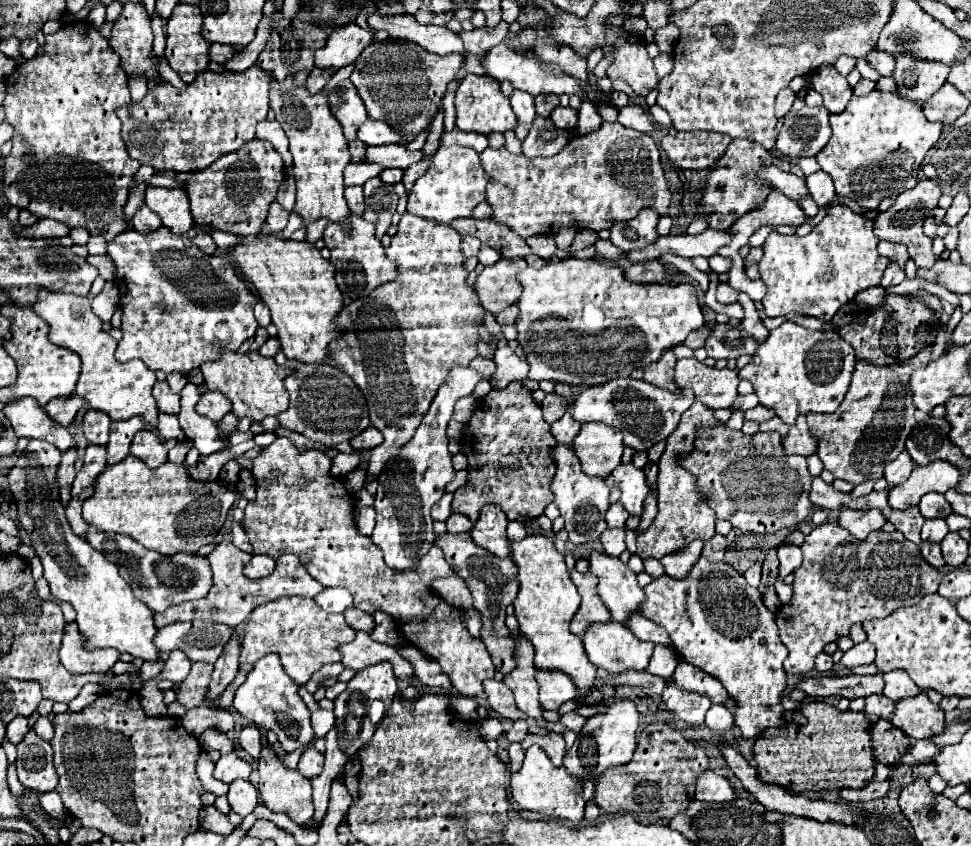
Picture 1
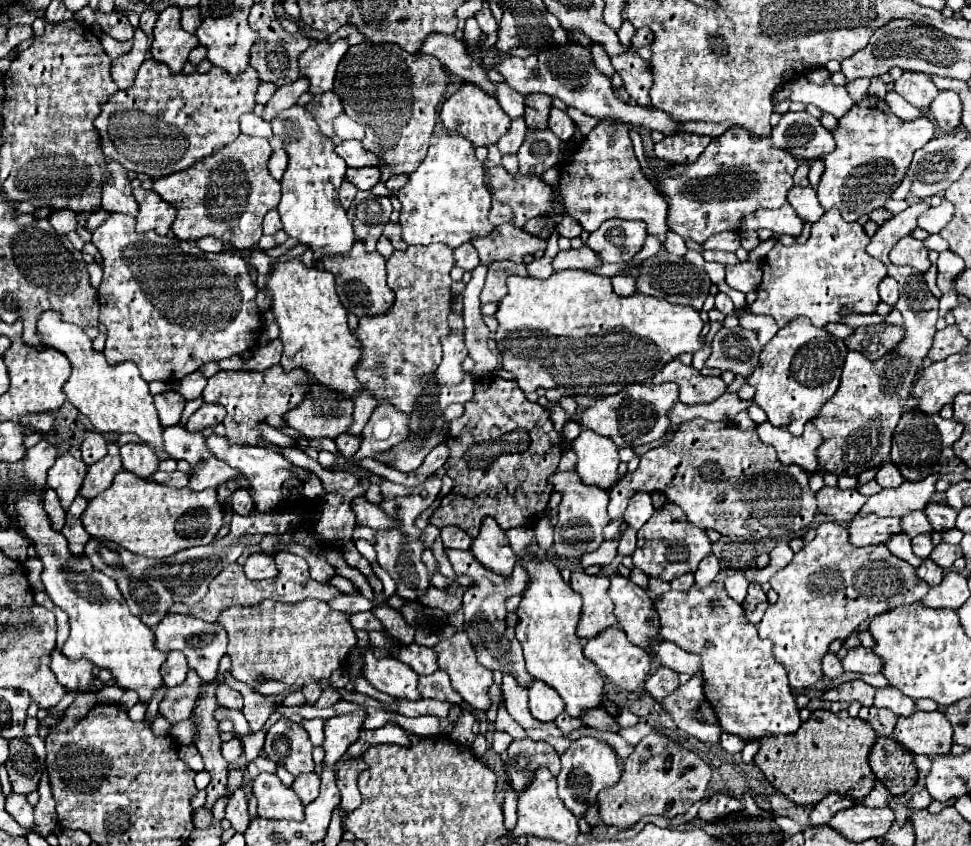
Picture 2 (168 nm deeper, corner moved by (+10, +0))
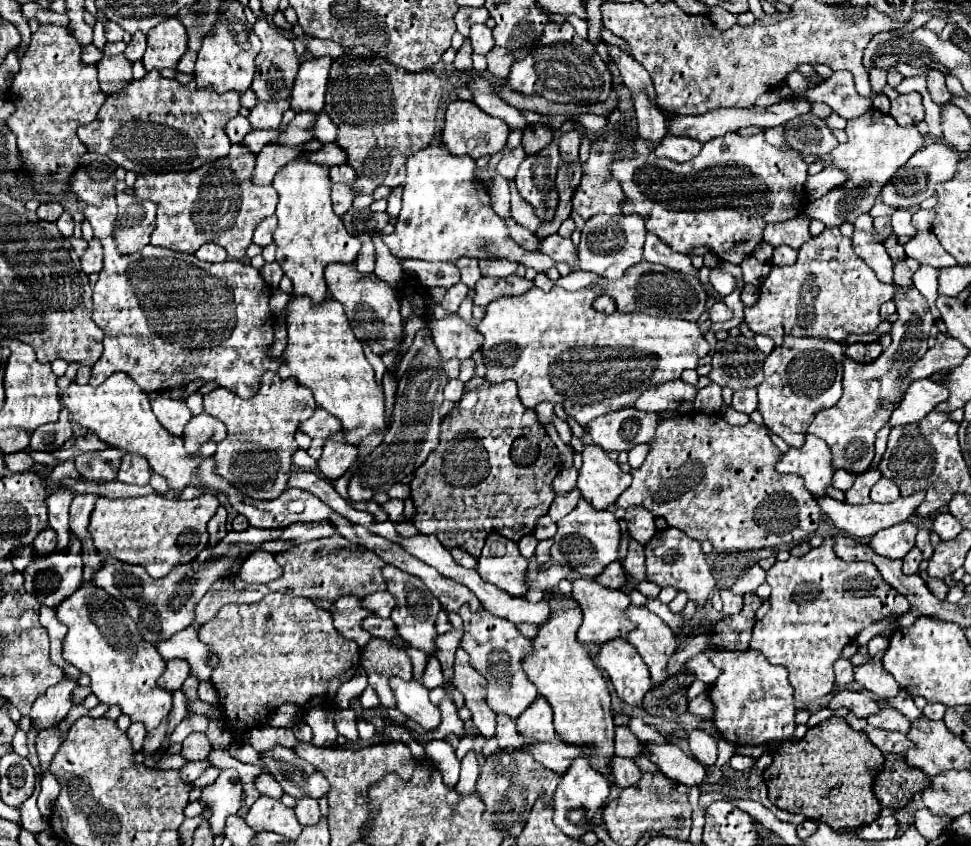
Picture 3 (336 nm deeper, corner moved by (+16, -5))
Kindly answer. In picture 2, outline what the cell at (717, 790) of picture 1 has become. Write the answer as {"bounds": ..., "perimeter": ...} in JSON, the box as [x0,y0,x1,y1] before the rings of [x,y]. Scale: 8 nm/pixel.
{"bounds":[698,793,742,821],"perimeter":[[[712,793],[708,801],[702,803],[702,807],[698,809],[698,817],[702,821],[714,821],[726,815],[732,815],[736,811],[742,809],[742,803],[726,793]]]}

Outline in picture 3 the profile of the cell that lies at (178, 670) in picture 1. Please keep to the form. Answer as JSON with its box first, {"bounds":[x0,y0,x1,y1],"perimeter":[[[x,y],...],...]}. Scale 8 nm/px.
{"bounds":[158,660,190,692],"perimeter":[[[172,660],[166,664],[166,670],[164,674],[160,676],[158,684],[164,688],[164,690],[170,690],[170,692],[176,692],[182,688],[184,680],[188,678],[190,670],[188,670],[188,662],[184,660]]]}

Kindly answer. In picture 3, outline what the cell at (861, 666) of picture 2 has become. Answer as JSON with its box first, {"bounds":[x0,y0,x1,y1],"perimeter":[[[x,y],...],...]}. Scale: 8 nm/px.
{"bounds":[854,658,900,702],"perimeter":[[[874,658],[874,662],[870,662],[870,664],[856,666],[854,678],[866,690],[876,694],[876,702],[886,702],[886,700],[898,696],[898,692],[900,692],[900,686],[894,682],[892,674],[888,674],[884,670],[884,666],[880,664],[880,658]]]}

